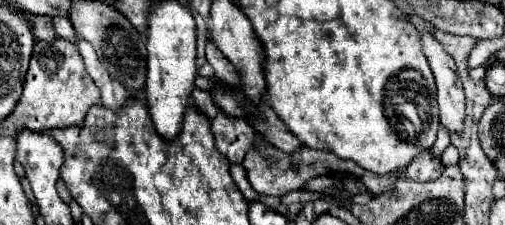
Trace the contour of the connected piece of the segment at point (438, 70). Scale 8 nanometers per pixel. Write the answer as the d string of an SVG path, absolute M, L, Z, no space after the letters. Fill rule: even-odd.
M417 26L417 30L423 38L423 54L427 56L437 80L437 102L441 124L449 134L461 136L465 122L465 94L459 72L451 56L437 44L437 40L429 38L429 32L425 32L423 26Z

